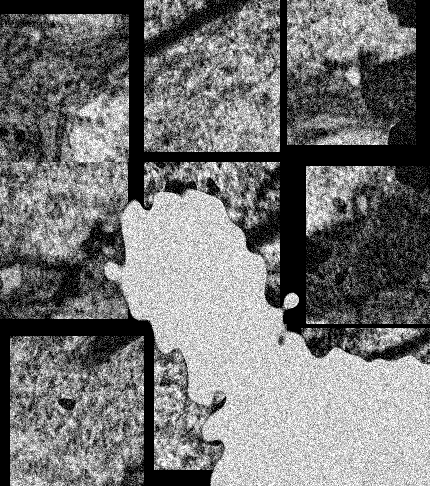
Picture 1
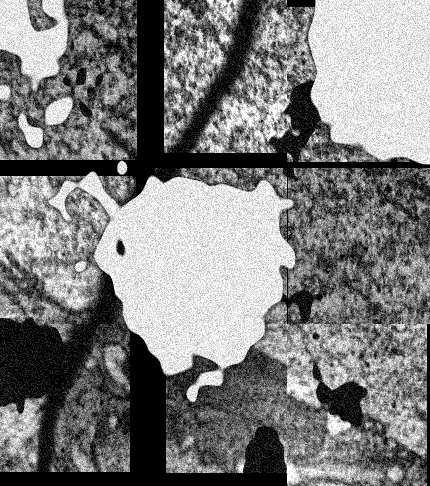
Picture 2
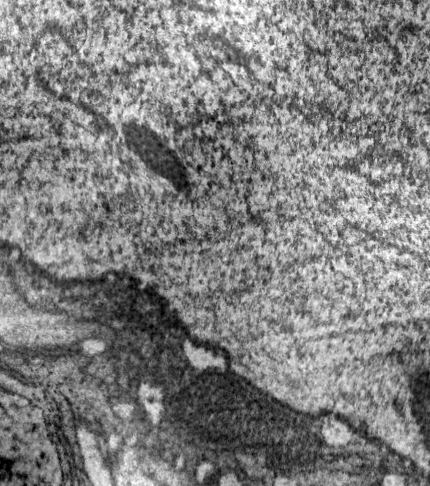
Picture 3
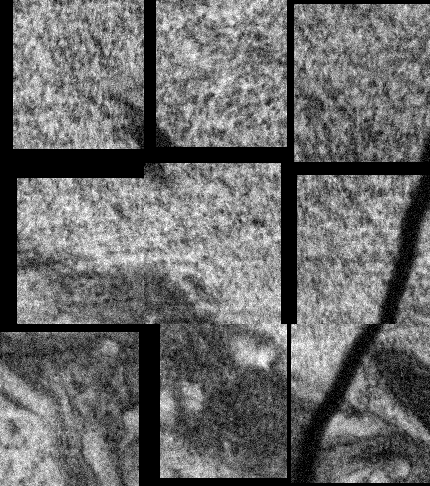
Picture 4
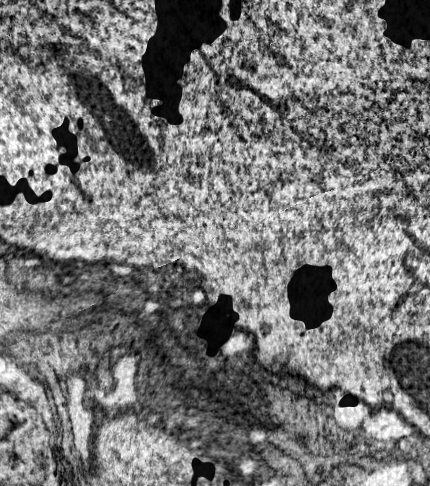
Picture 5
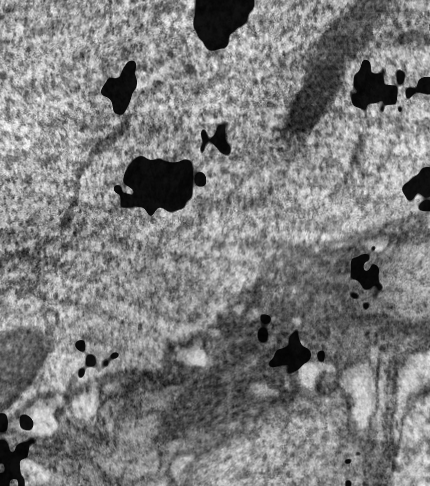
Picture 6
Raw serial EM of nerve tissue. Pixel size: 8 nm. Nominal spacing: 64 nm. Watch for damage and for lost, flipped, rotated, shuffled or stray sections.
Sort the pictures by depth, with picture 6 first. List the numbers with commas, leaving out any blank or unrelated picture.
6, 5, 4, 3, 2, 1

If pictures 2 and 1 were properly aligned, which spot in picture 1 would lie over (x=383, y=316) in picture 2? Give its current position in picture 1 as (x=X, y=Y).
(x=168, y=112)

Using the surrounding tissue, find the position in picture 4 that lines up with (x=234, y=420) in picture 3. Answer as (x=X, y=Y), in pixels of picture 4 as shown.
(x=281, y=433)

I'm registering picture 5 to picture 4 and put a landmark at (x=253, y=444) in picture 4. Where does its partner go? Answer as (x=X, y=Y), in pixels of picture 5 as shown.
(x=201, y=426)

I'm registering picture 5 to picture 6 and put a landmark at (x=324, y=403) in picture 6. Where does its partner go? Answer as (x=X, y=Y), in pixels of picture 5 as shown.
(x=109, y=404)

